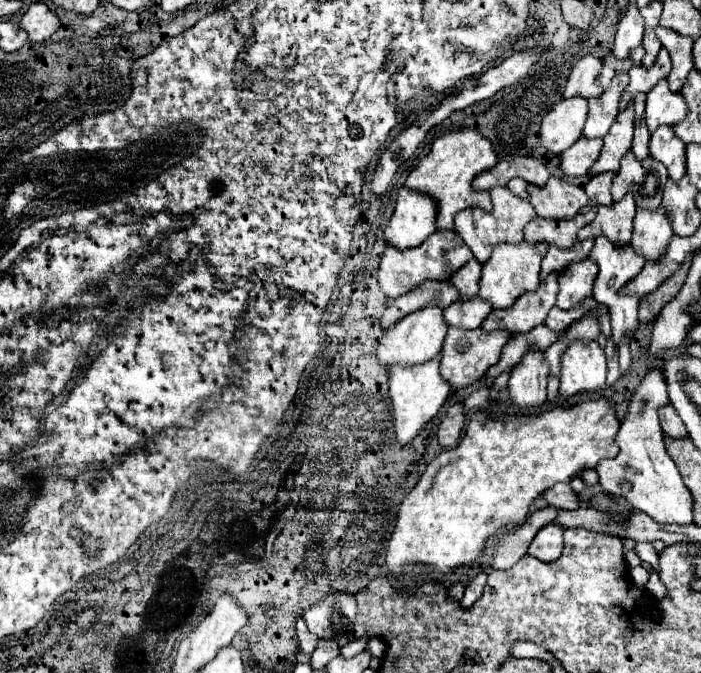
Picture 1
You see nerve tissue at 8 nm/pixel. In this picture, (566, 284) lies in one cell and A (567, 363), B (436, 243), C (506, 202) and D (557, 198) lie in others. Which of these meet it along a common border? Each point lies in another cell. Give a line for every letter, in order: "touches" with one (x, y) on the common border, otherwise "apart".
A: apart
B: apart
C: apart
D: apart

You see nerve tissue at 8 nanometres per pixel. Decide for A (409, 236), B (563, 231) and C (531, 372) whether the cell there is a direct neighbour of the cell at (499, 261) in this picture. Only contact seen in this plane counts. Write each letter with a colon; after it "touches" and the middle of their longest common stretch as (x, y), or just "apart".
A: apart
B: touches (535, 244)
C: apart

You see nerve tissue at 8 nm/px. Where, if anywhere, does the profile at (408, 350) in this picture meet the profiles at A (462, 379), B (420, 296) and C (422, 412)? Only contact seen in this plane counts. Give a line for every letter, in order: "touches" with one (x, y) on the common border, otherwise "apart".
A: touches (443, 341)
B: touches (413, 312)
C: touches (414, 365)

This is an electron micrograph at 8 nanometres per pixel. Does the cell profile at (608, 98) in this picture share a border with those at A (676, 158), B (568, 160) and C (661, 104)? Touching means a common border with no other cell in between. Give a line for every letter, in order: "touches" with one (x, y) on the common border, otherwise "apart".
A: apart
B: touches (591, 138)
C: apart

